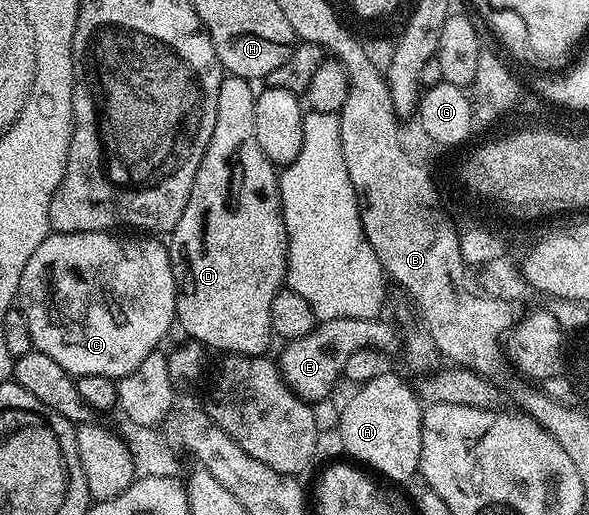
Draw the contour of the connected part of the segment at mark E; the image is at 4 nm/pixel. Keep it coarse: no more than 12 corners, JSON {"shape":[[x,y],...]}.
{"shape":[[386,318],[316,322],[277,355],[297,397],[318,404],[361,349],[396,350]]}

